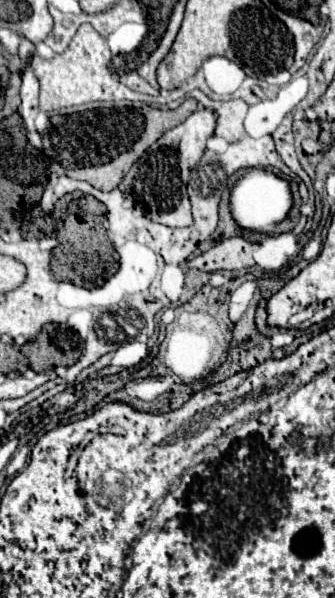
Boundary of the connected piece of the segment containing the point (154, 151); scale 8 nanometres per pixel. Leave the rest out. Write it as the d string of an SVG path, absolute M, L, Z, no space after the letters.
M196 110L194 114L188 116L188 120L184 120L184 124L178 124L178 126L170 128L168 132L164 132L160 136L160 140L156 140L144 152L144 156L128 170L128 174L122 178L118 188L126 196L134 198L136 204L142 206L148 220L164 224L164 226L190 226L192 224L192 210L190 210L190 200L188 200L188 194L186 194L186 184L188 184L188 178L190 178L190 170L196 166L196 162L200 160L200 156L206 150L206 140L208 140L208 136L212 136L214 126L216 126L216 118L210 110Z

